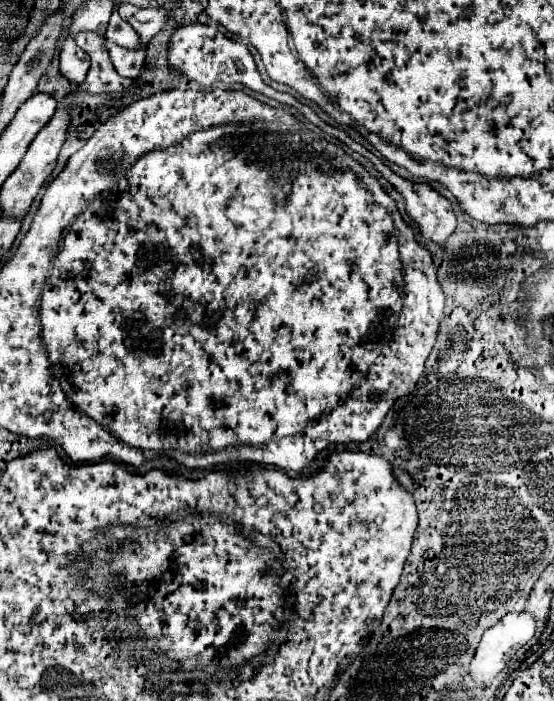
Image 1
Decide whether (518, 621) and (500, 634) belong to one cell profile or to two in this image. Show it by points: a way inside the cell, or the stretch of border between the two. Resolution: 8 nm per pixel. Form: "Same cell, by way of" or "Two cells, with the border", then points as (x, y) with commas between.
Same cell, by way of (509, 630)

